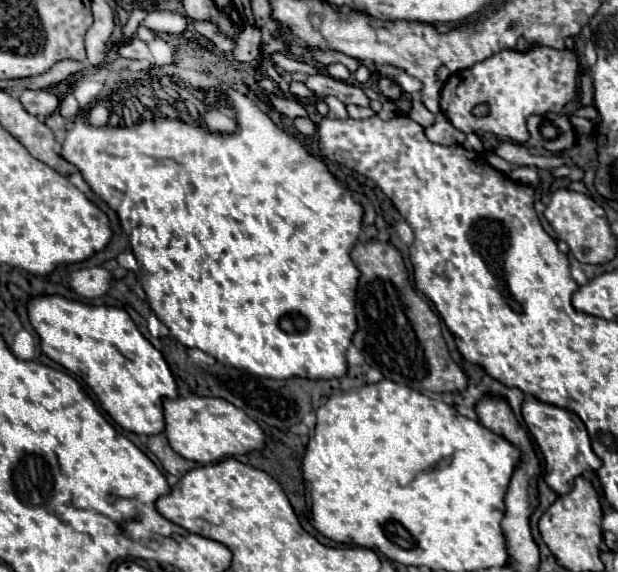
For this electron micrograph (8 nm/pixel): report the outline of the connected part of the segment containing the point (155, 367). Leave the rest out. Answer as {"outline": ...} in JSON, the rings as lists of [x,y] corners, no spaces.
{"outline":[[[43,296],[29,302],[29,320],[41,338],[41,350],[89,384],[101,408],[121,428],[147,436],[165,430],[163,400],[177,398],[177,384],[163,354],[137,330],[125,310]]]}

